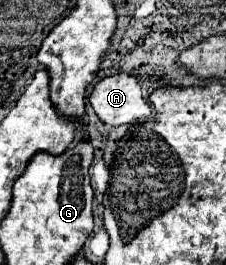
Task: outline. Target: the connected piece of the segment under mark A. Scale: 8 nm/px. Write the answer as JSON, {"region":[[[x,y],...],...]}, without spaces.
{"region":[[[115,73],[101,79],[93,87],[89,103],[93,105],[99,119],[113,127],[127,125],[151,115],[151,109],[141,95],[137,79],[127,73]]]}

